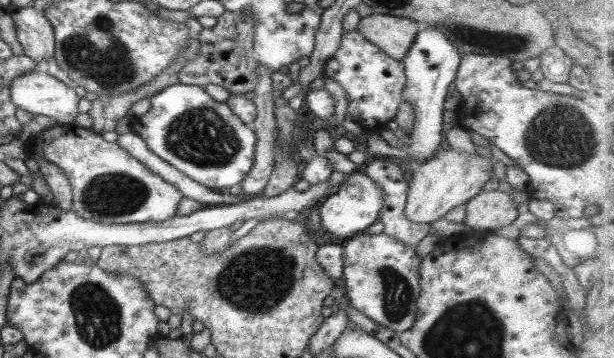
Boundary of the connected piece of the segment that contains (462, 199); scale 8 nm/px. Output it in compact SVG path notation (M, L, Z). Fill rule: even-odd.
M439 148L435 157L426 160L417 167L416 171L413 171L406 194L404 217L410 222L434 225L451 209L457 205L465 204L466 201L480 193L482 186L490 179L491 173L492 163L477 153L463 153L451 148L445 150Z

